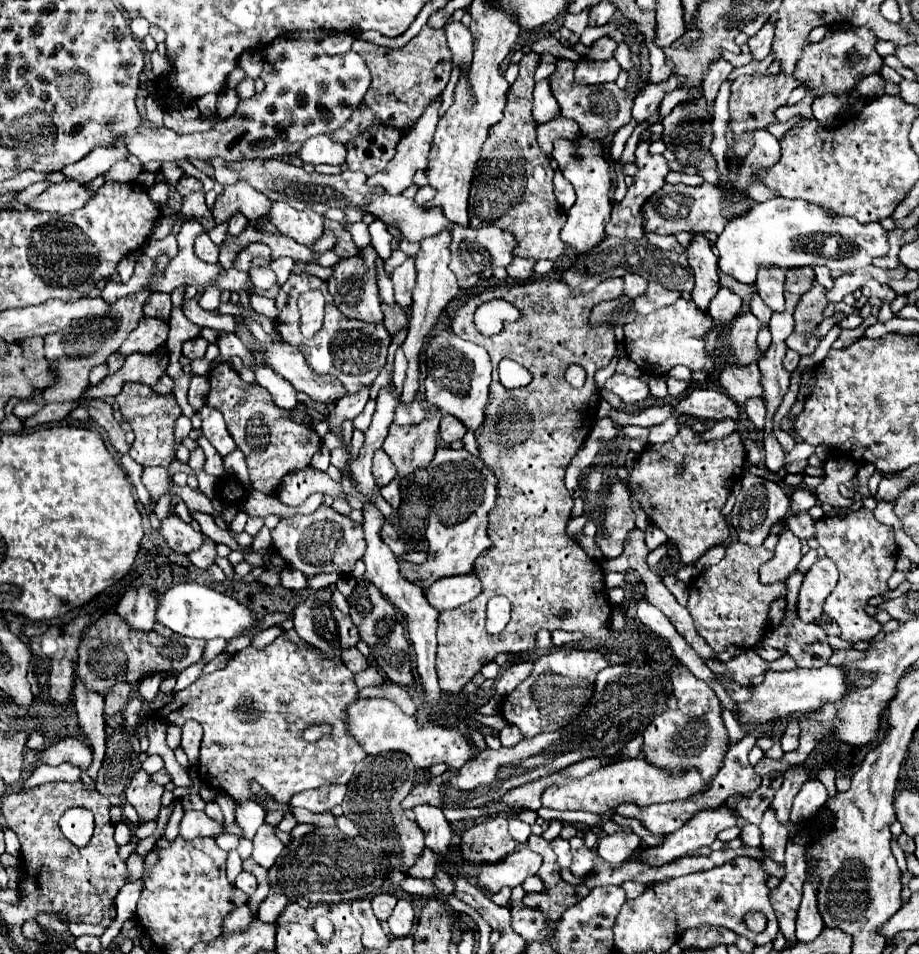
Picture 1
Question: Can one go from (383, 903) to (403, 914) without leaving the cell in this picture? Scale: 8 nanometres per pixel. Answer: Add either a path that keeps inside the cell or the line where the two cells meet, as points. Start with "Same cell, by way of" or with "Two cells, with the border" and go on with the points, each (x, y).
Two cells, with the border (387, 921), (387, 919), (392, 915), (394, 908), (396, 907), (398, 896)

